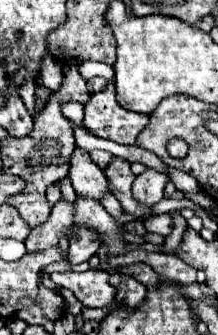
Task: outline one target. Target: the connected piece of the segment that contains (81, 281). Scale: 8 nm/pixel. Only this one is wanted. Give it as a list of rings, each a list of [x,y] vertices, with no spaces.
[[[90,269],[86,273],[52,273],[52,281],[64,289],[70,289],[84,307],[108,307],[114,303],[116,287],[108,283],[108,273]]]

